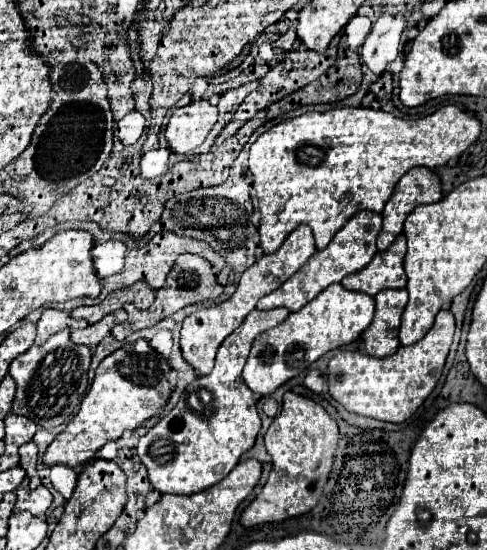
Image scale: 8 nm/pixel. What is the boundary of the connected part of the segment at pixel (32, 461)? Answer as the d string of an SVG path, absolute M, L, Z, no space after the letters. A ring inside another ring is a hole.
M26 443L20 447L20 467L26 471L28 479L30 479L30 487L38 487L40 485L40 477L36 473L36 457L38 457L38 447L36 443Z

